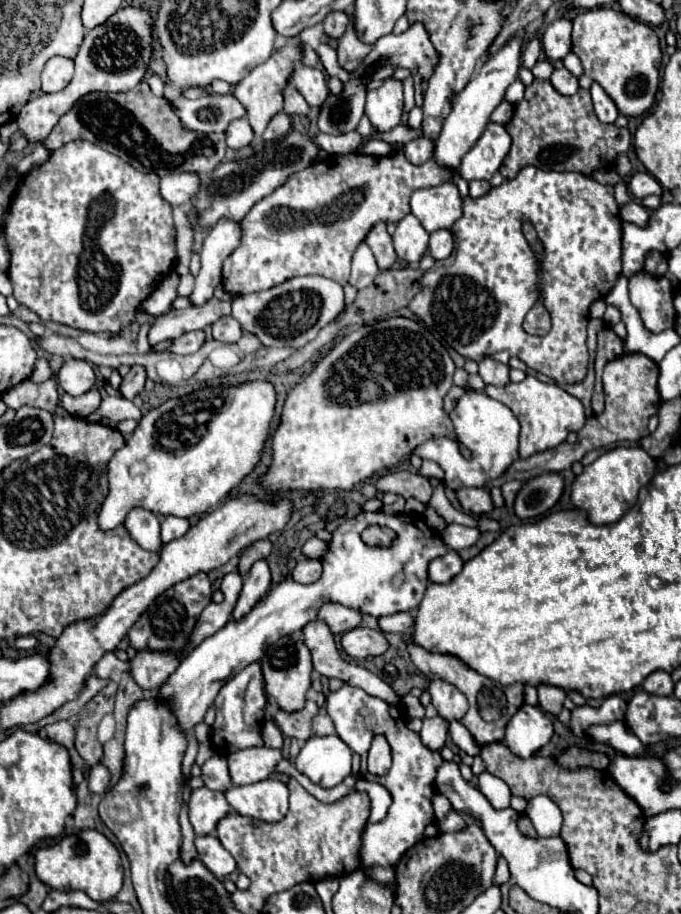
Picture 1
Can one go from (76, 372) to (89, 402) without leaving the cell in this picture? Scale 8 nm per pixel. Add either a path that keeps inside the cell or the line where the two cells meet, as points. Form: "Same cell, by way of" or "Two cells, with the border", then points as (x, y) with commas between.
Two cells, with the border (65, 394), (72, 395), (72, 397), (79, 397), (84, 395), (84, 393), (91, 391), (93, 388), (97, 387)

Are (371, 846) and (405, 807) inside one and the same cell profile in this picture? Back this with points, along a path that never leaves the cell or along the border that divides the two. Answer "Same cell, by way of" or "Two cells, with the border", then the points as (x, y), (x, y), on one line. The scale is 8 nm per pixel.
Same cell, by way of (389, 825)

